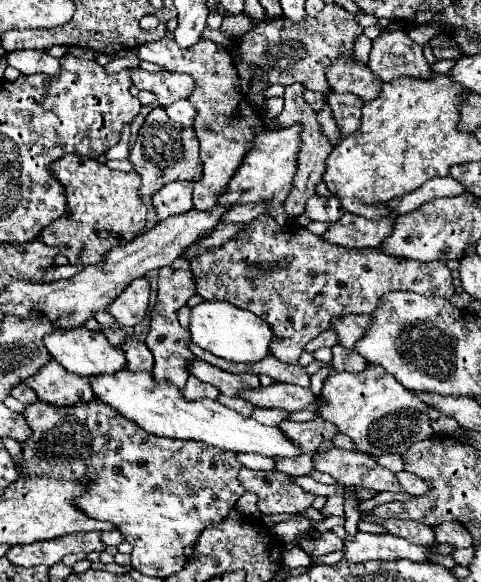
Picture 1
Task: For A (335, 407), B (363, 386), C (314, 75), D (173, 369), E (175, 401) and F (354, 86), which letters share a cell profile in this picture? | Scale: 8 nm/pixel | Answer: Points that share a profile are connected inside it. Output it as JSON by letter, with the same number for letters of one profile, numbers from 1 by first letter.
{"A":1,"B":1,"C":2,"D":3,"E":4,"F":5}

